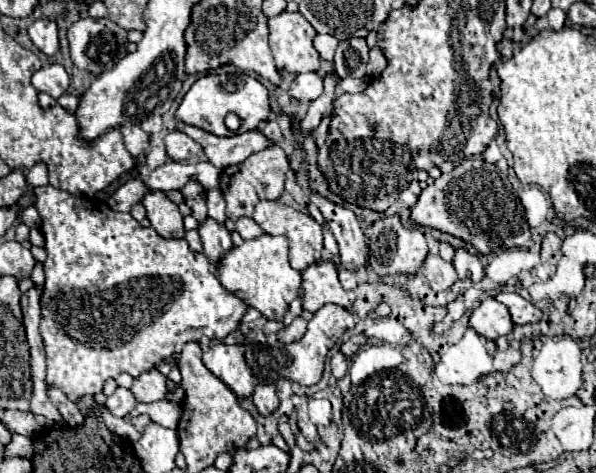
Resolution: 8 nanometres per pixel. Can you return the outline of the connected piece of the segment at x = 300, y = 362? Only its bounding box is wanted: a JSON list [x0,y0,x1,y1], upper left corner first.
[202,305,358,399]

